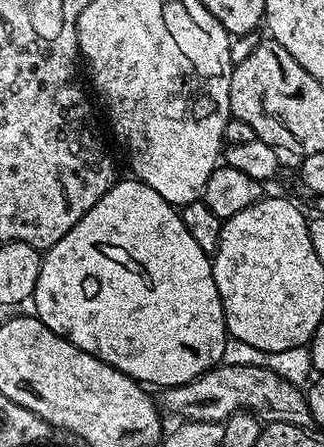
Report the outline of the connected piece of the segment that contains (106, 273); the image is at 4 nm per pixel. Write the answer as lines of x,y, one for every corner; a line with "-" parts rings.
135,177
128,178
122,178
114,183
113,188
54,247
50,247
48,251
44,252
39,269
39,281
35,285
31,307
37,318
43,321
43,325
47,325
47,329
51,329
57,335
65,336
81,351
97,355
104,363
118,367
119,370
124,371
139,383
143,385
158,383
161,389
183,386
218,366
223,357
227,338
225,310
213,280
213,264
207,251
205,255
204,249
197,244
196,237
185,228
185,223
177,216
180,214
175,210
173,204
163,201
163,197
159,197
159,193
155,193
155,189
151,189
146,183
140,183

